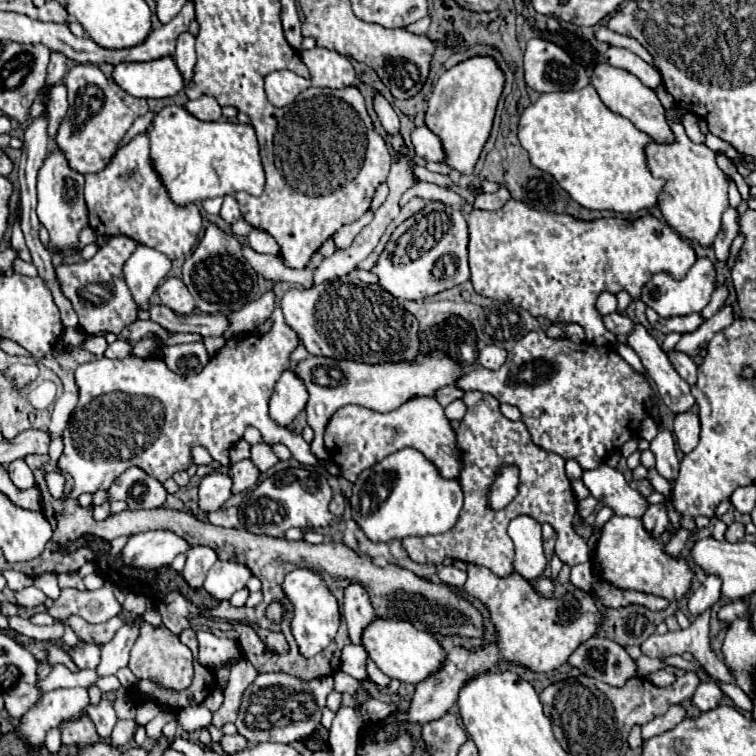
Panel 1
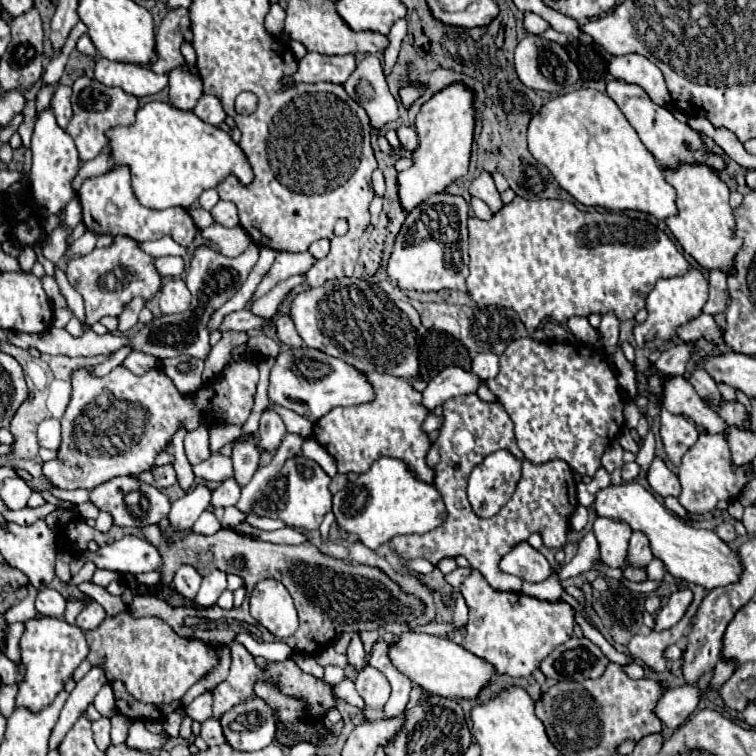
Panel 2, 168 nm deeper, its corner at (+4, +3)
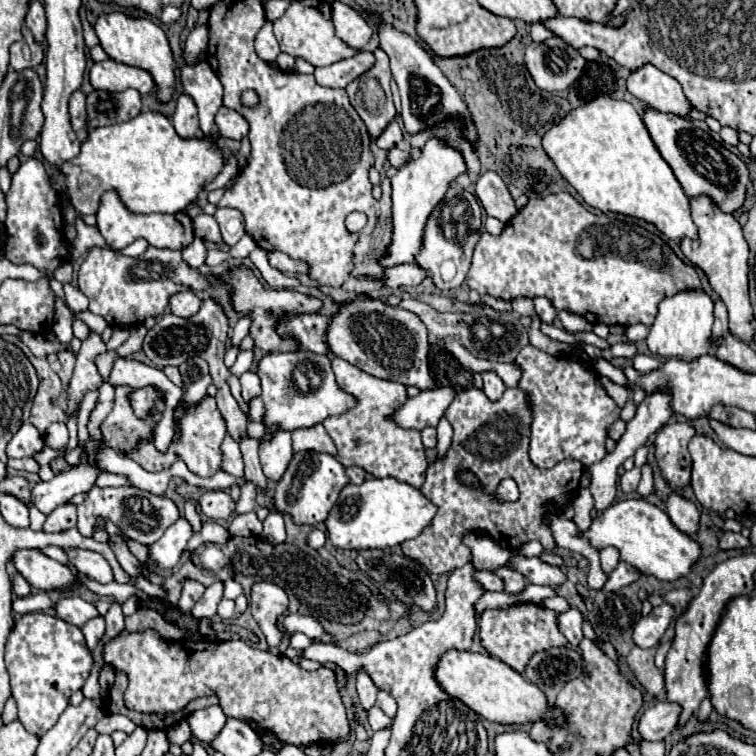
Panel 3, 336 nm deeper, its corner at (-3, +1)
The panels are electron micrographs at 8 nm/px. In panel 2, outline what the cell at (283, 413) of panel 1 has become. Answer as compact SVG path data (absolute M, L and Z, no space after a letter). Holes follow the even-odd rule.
M268 410L262 414L260 418L260 428L258 428L258 436L260 436L260 450L274 450L280 446L282 438L286 436L286 426L280 418L280 414Z

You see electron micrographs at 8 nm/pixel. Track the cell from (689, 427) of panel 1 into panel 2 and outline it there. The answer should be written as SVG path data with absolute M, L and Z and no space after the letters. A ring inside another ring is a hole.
M662 410L660 436L662 436L668 458L678 466L682 456L686 454L686 450L698 440L698 428L688 418Z

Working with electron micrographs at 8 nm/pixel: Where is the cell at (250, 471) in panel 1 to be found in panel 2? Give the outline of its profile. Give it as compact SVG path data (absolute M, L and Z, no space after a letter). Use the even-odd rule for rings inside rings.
M228 478L216 486L216 490L212 494L212 506L214 508L236 506L238 498L240 498L240 484L234 478Z

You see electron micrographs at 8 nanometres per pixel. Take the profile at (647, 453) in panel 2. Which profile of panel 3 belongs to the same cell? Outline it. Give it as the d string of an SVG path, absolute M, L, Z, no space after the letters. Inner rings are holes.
M647 464L641 468L641 472L643 472L643 476L637 486L637 496L647 498L653 492L653 472L651 472L651 466L647 466Z

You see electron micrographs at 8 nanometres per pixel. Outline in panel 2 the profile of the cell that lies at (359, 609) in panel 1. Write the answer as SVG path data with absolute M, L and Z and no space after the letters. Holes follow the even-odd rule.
M354 632L352 634L352 640L350 640L350 646L348 646L348 652L346 652L346 656L348 656L348 660L350 660L350 664L354 666L354 668L358 668L358 670L362 670L364 668L364 644L362 644L362 640L360 640L360 634L358 632Z

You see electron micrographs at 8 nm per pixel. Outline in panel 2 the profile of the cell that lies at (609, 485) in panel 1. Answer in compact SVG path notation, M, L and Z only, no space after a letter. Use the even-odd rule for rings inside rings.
M638 482L610 484L596 494L596 514L606 518L624 520L632 530L642 530L650 538L652 554L658 556L666 570L680 580L700 584L706 590L714 590L720 586L728 586L740 582L744 564L738 550L730 548L722 538L718 538L712 530L700 530L690 524L682 524L674 512L666 510L654 496Z

